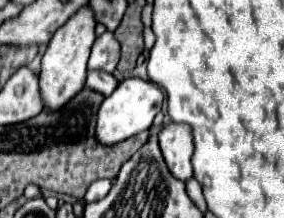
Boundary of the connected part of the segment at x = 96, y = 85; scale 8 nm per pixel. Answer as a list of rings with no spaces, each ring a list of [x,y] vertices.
[[[89,69],[89,71],[87,71],[87,85],[93,87],[95,91],[101,91],[101,93],[107,97],[107,95],[111,95],[111,93],[115,91],[117,79],[115,79],[111,73]]]

